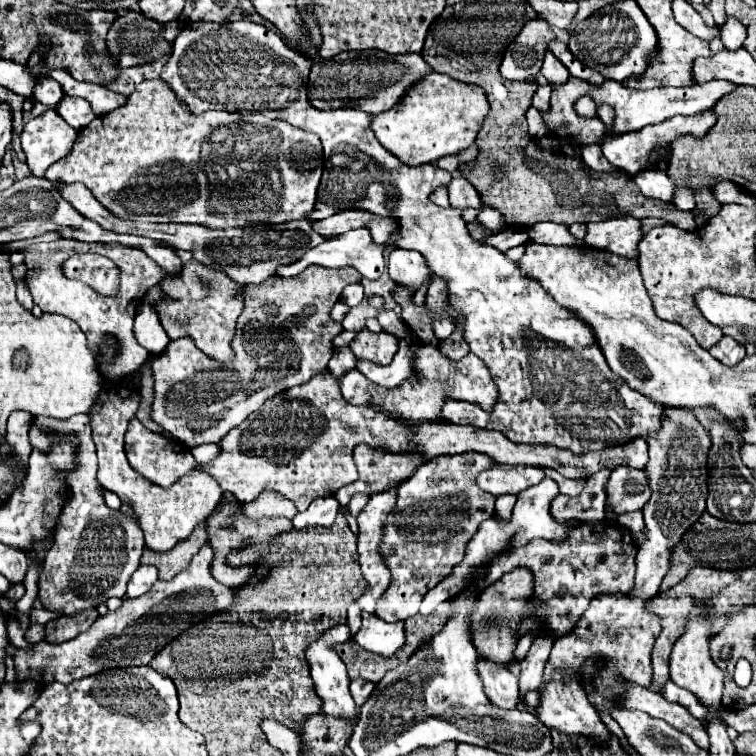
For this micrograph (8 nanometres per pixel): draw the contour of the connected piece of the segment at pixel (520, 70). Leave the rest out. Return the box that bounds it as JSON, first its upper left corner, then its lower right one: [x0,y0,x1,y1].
[500,18,556,80]

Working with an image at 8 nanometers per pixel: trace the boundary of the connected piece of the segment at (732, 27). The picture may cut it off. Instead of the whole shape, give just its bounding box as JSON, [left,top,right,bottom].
[720,18,746,50]

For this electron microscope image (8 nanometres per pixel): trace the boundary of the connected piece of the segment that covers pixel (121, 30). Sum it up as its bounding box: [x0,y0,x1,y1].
[108,12,170,68]

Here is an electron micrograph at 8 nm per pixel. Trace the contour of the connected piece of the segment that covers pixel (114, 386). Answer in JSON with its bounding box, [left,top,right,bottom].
[88,378,224,552]

